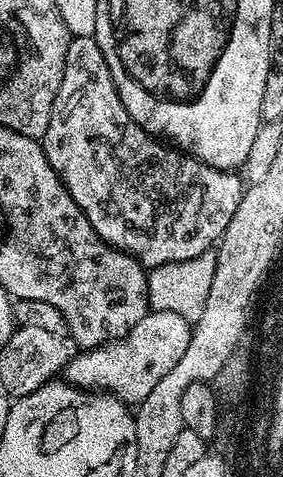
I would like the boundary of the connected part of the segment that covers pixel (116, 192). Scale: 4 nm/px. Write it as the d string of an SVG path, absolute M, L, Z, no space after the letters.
M72 36L69 42L69 50L65 50L65 70L61 78L61 86L57 90L57 98L53 102L49 126L41 138L41 143L45 150L45 158L49 158L49 166L53 166L53 170L59 176L59 181L69 190L73 202L77 202L77 206L83 208L85 218L89 218L95 233L104 242L110 244L112 248L118 248L120 252L128 252L130 256L134 256L140 264L148 269L156 268L162 264L172 264L173 262L195 258L201 255L202 252L208 251L218 241L219 237L223 235L223 231L229 226L233 214L237 214L237 206L241 202L244 192L245 184L238 171L214 168L205 162L201 162L196 156L188 156L182 150L166 152L159 145L162 143L152 136L150 132L145 131L131 117L129 110L125 110L125 106L121 102L121 94L113 82L113 74L109 74L109 66L105 62L105 54L101 54L101 46L95 41L94 36Z

